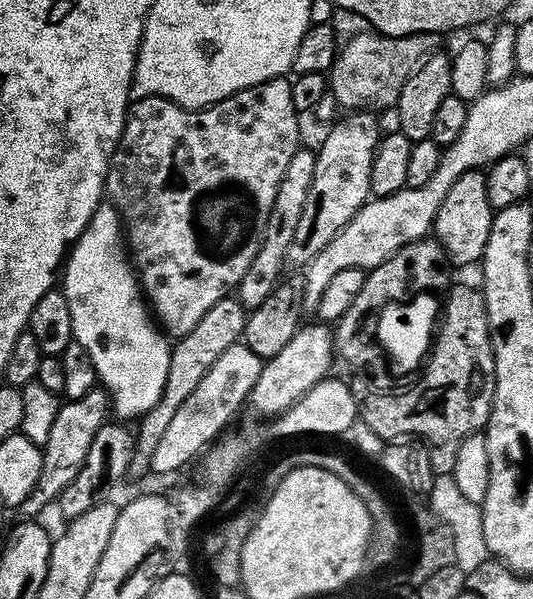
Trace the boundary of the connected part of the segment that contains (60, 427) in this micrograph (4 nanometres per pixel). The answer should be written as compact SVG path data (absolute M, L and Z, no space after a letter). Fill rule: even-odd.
M96 387L82 395L81 398L64 400L57 411L57 419L53 423L49 440L41 446L43 458L41 459L41 476L37 478L37 484L33 491L17 506L17 513L23 519L35 519L40 515L46 505L54 506L58 502L61 491L73 483L77 471L85 463L85 455L89 455L89 447L93 447L93 439L97 431L105 424L109 417L109 398L107 390Z

